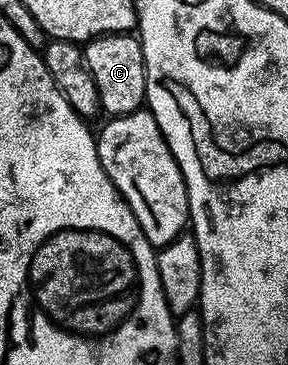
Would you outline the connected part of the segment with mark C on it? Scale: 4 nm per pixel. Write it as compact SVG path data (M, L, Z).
M110 32L85 41L86 69L100 90L102 112L107 117L123 116L139 111L146 104L146 63L142 53L142 41L137 35L125 32Z

